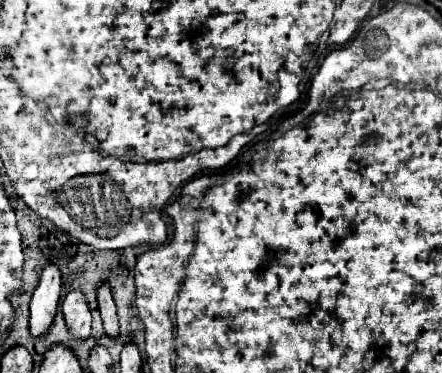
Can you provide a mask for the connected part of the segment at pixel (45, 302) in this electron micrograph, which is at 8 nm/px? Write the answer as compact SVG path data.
M48 264L42 272L40 284L32 296L32 304L30 304L30 334L34 338L40 338L44 334L48 334L56 310L58 310L58 300L60 300L60 288L62 288L62 280L60 280L60 270L56 264Z

